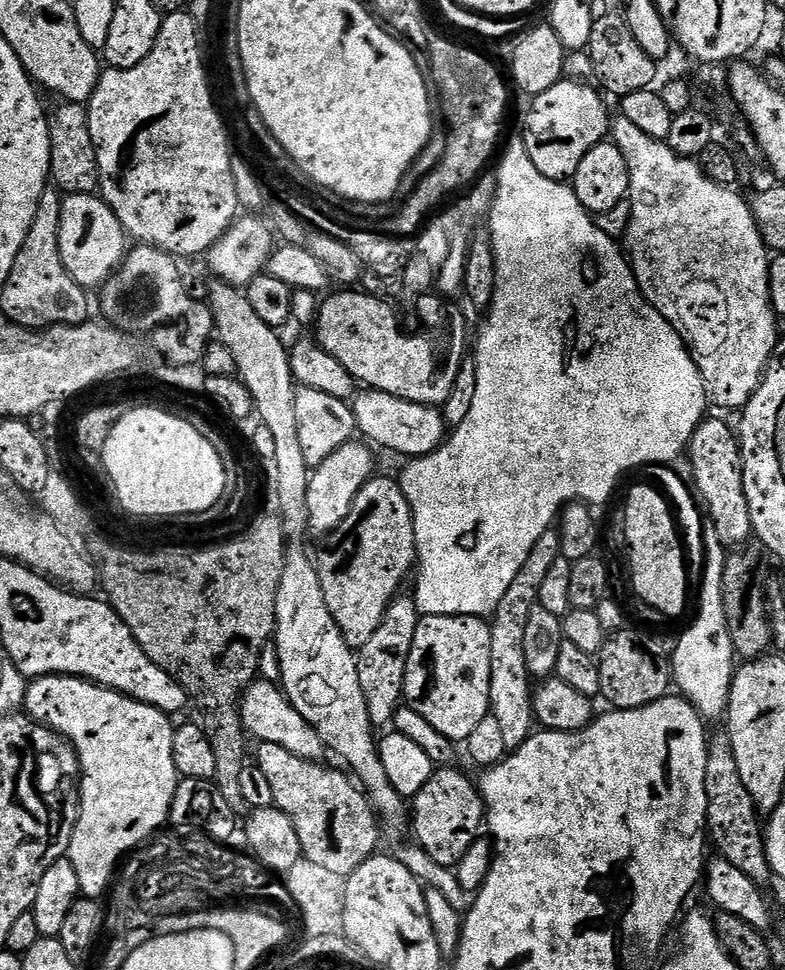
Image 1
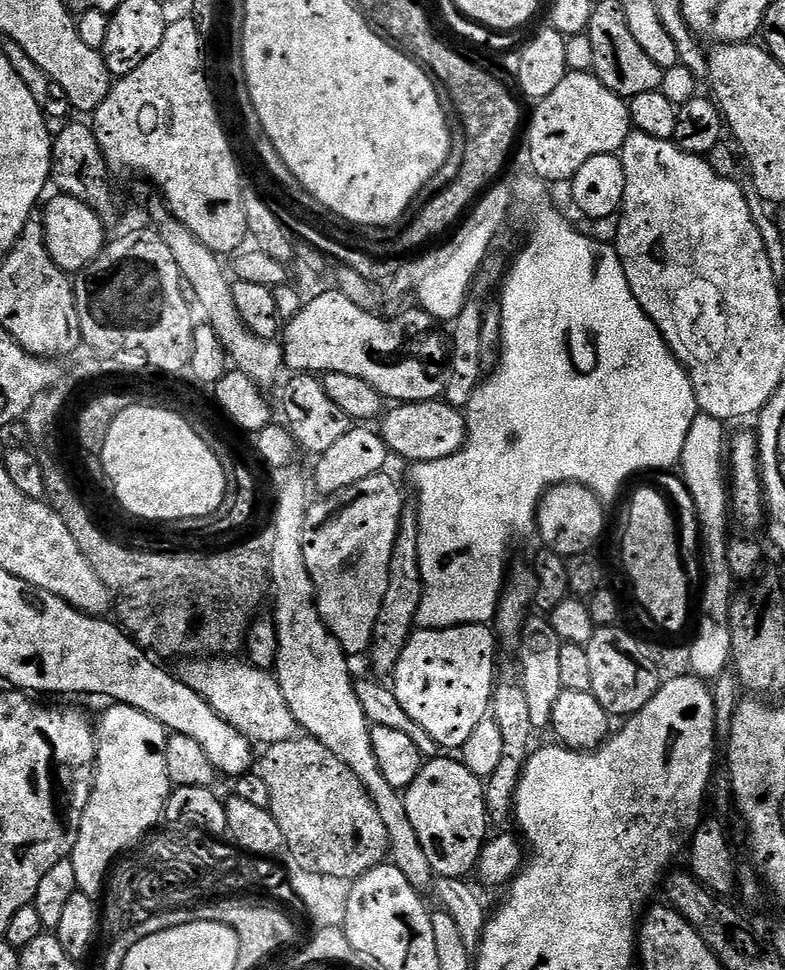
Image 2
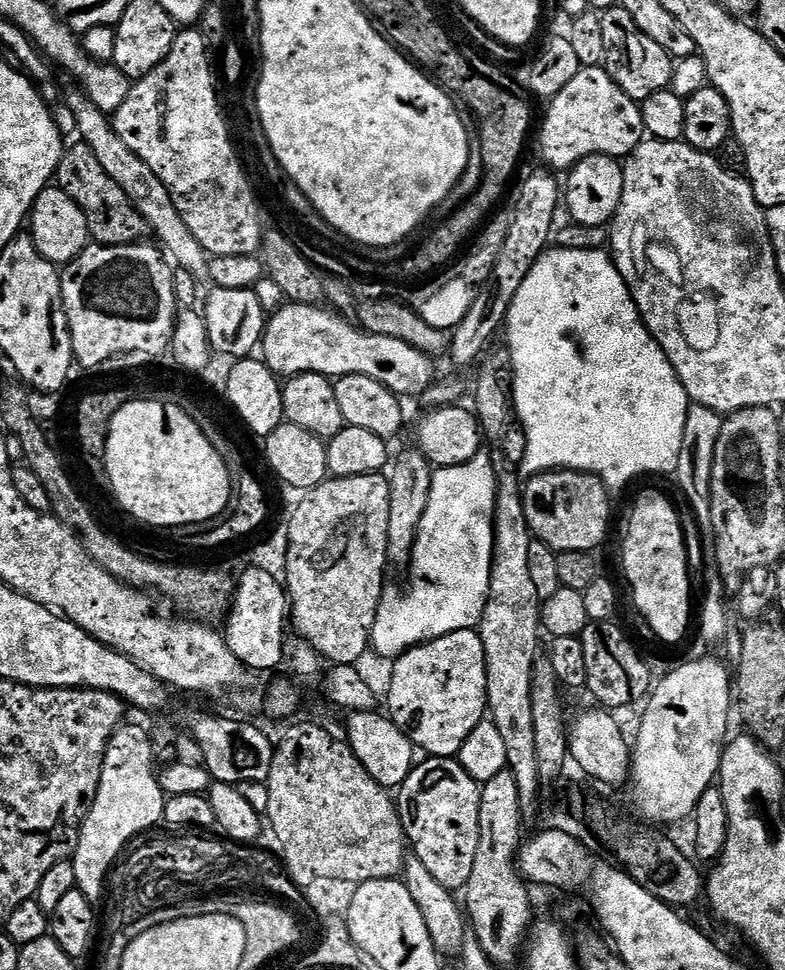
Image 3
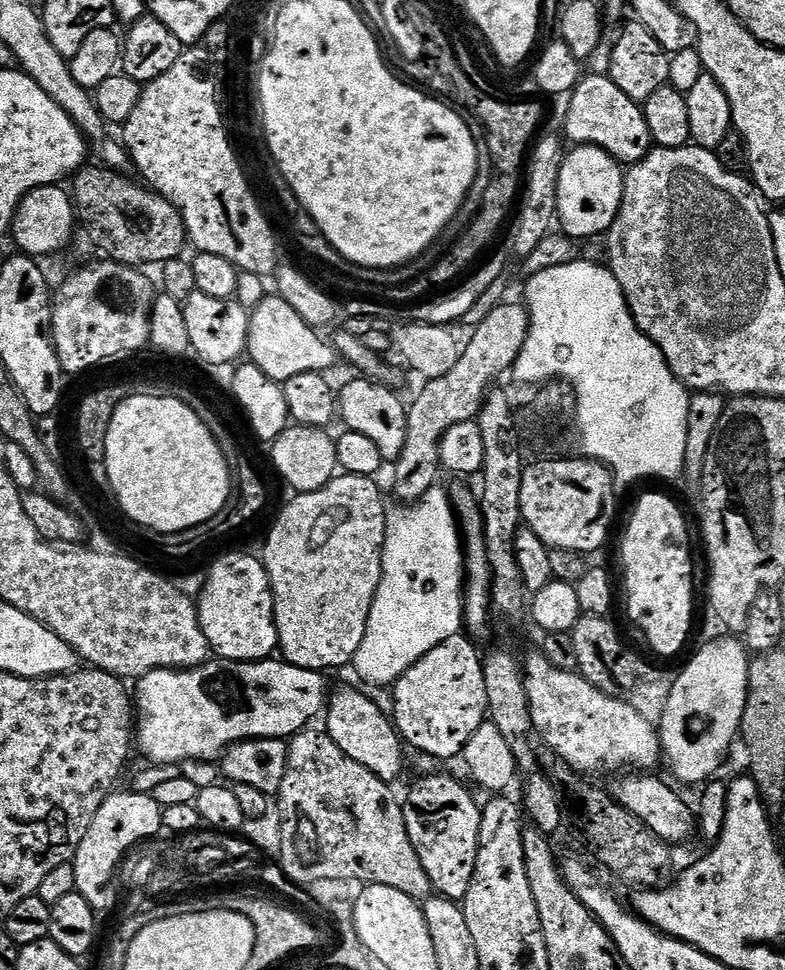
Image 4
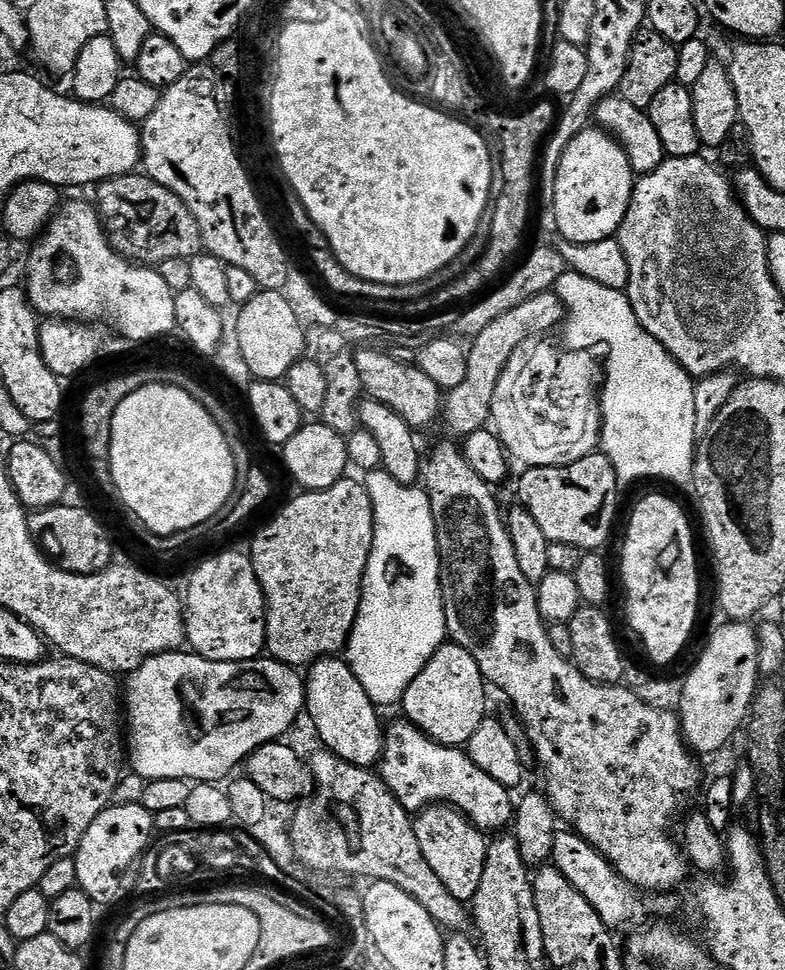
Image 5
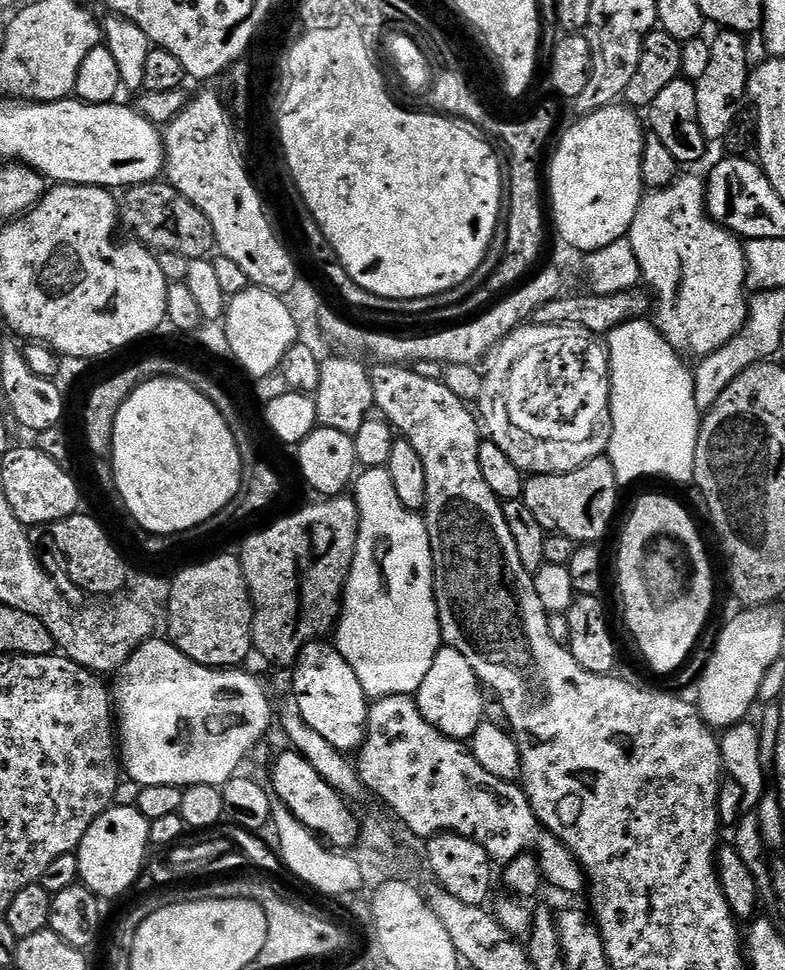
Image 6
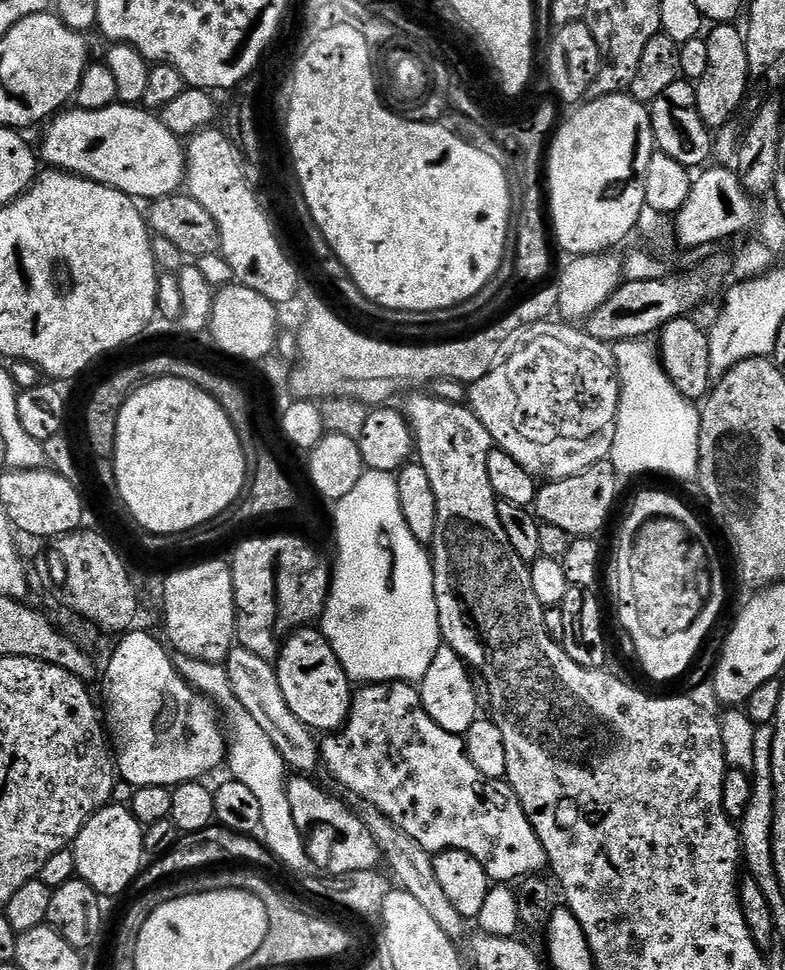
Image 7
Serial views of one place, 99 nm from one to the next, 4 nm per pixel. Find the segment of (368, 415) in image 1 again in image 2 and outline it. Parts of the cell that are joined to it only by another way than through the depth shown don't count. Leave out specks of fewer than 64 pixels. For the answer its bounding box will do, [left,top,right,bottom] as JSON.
[378,398,468,464]

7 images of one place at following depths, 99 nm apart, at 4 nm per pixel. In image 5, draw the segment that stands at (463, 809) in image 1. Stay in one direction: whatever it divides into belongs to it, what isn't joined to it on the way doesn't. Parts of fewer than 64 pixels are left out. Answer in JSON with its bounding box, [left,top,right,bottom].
[414,804,489,902]

